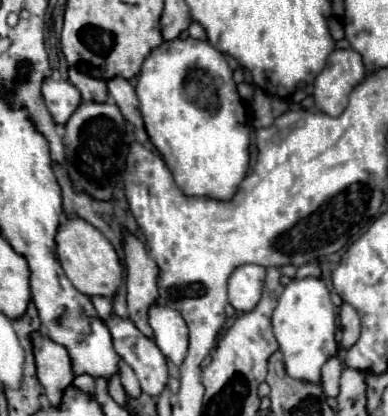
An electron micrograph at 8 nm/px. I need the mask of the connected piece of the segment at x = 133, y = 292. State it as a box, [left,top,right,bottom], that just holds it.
[125,235,159,339]

